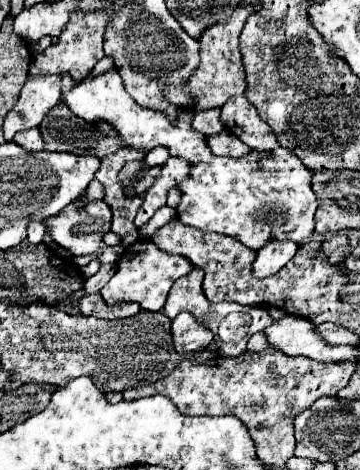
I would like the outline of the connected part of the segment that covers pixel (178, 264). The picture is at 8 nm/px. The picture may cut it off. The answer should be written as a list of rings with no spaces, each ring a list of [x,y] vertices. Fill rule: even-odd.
[[[138,241],[138,243],[130,245],[126,249],[126,253],[120,257],[118,265],[120,265],[122,273],[120,271],[118,271],[118,275],[114,273],[114,277],[100,289],[102,299],[108,305],[114,305],[116,301],[132,301],[132,303],[138,303],[144,311],[162,311],[170,287],[176,283],[176,279],[180,279],[180,277],[188,275],[188,271],[192,271],[192,263],[188,263],[184,257],[168,255],[166,251],[156,249],[156,245],[150,241]],[[158,263],[164,263],[166,269],[152,267]]]

